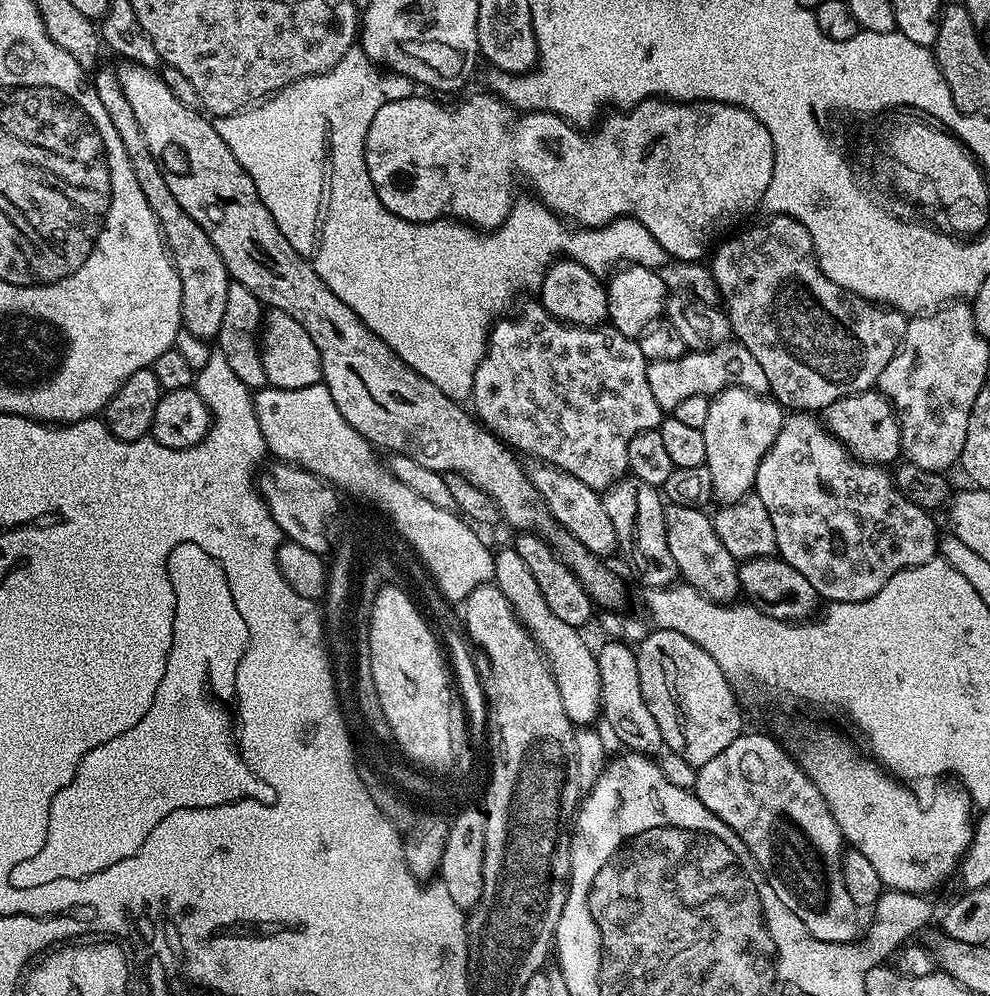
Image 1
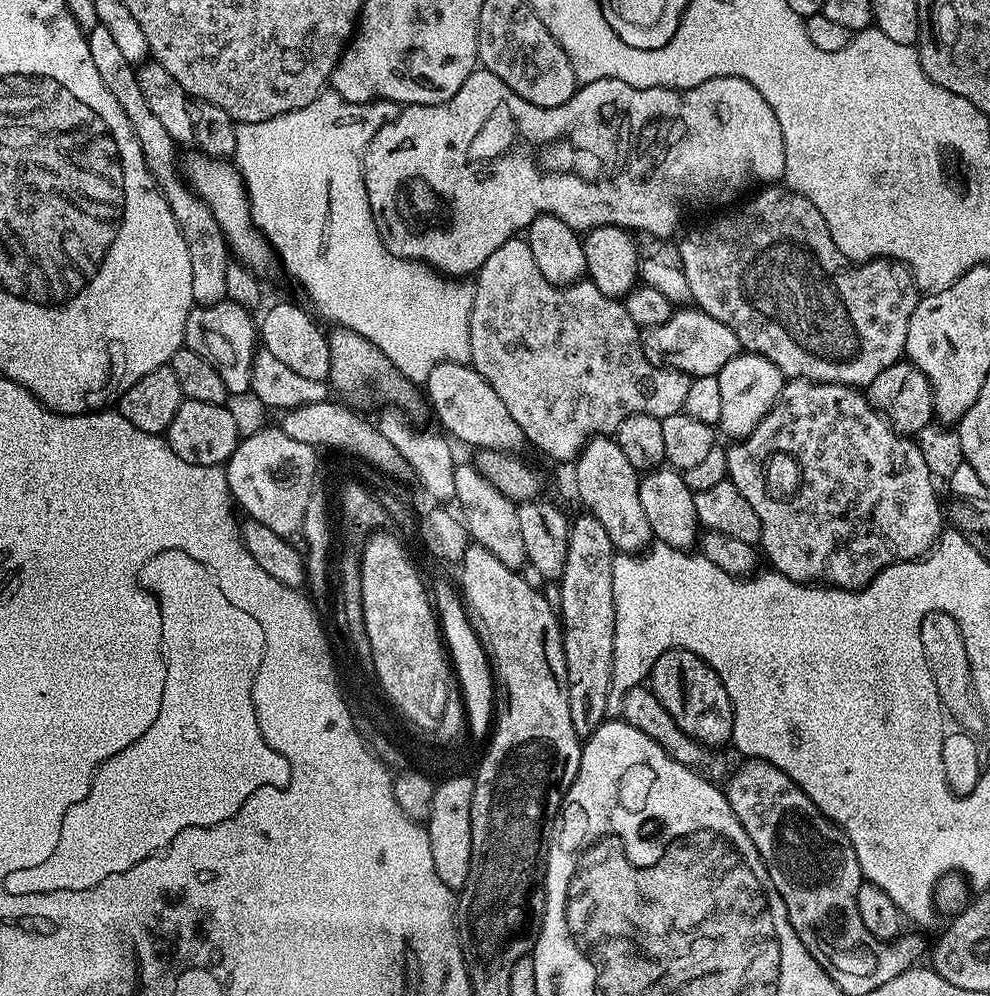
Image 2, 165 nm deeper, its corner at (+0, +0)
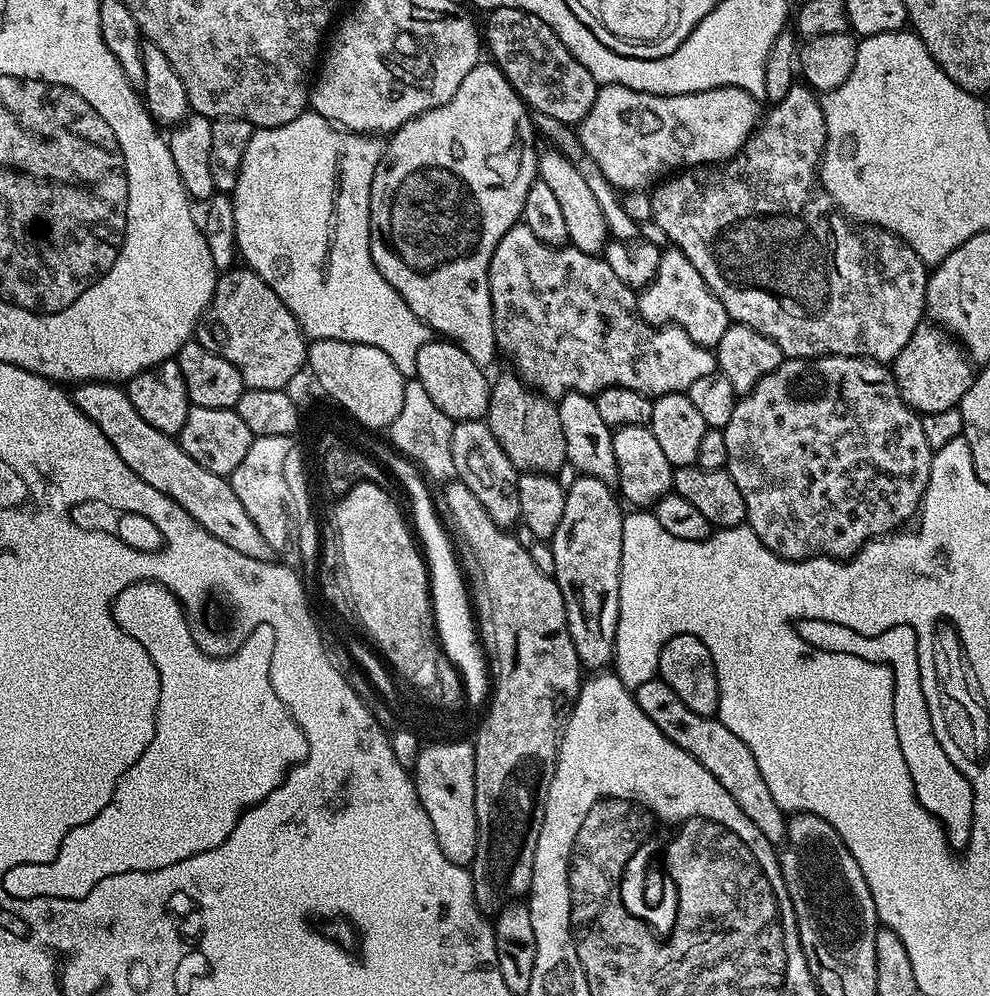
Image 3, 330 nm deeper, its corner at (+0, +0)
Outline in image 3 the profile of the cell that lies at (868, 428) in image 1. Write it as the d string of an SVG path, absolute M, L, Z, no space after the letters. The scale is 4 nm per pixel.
M922 322L916 327L914 334L910 334L910 342L902 346L890 367L900 397L921 414L948 412L951 408L953 411L966 390L970 390L974 379L974 364L967 351L947 331L932 322Z

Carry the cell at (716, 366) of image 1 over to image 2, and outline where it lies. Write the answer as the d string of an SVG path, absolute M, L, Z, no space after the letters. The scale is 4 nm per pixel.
M684 310L673 311L665 324L654 326L643 333L642 347L651 364L684 372L690 378L715 376L722 366L726 366L726 362L730 362L730 358L740 355L740 339L734 330L730 330L730 326L722 326L718 318L710 318L710 314L699 310L680 311Z

